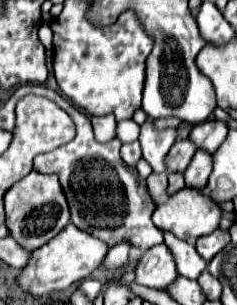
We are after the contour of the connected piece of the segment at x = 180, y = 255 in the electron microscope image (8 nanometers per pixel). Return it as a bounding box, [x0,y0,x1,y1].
[165,234,205,280]

